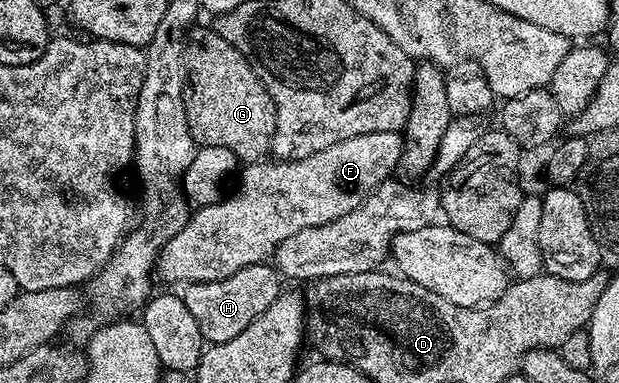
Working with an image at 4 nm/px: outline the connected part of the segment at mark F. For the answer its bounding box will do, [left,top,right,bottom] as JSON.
[156,131,403,285]

